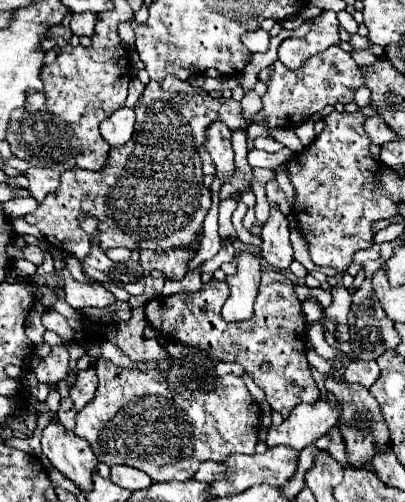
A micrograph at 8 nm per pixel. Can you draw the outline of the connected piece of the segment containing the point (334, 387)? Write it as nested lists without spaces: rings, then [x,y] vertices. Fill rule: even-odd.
[[[309,343],[307,345],[307,359],[311,363],[311,367],[315,367],[321,375],[325,375],[325,389],[327,393],[335,395],[337,401],[341,403],[341,435],[345,437],[345,443],[347,443],[347,453],[349,453],[349,461],[355,465],[355,467],[363,467],[367,459],[371,459],[377,449],[385,449],[389,445],[389,433],[387,433],[387,425],[383,421],[383,415],[379,415],[379,407],[377,407],[377,401],[371,397],[371,393],[365,389],[365,387],[359,387],[359,393],[349,389],[347,383],[339,383],[333,379],[331,371],[333,371],[333,365],[329,359],[323,359],[315,353],[315,347]]]

